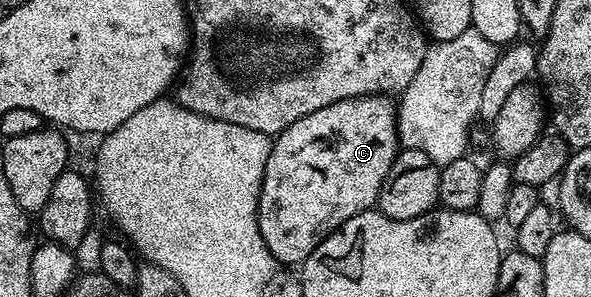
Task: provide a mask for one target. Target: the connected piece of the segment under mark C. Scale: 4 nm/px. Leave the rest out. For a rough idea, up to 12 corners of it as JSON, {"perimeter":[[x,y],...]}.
{"perimeter":[[386,94],[273,137],[258,229],[302,265],[377,205],[399,151]]}

